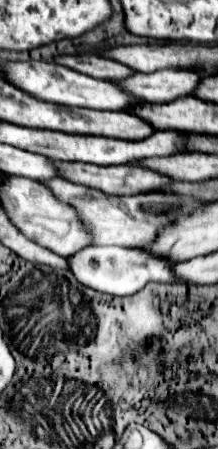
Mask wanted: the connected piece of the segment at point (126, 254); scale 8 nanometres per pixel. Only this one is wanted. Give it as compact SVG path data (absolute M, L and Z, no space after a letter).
M87 245L79 249L77 253L67 257L69 261L69 271L81 285L109 293L109 295L133 295L145 283L149 281L159 281L159 283L175 283L175 277L171 273L173 261L161 259L157 255L145 253L141 249L125 249L125 247L97 247L97 245Z

